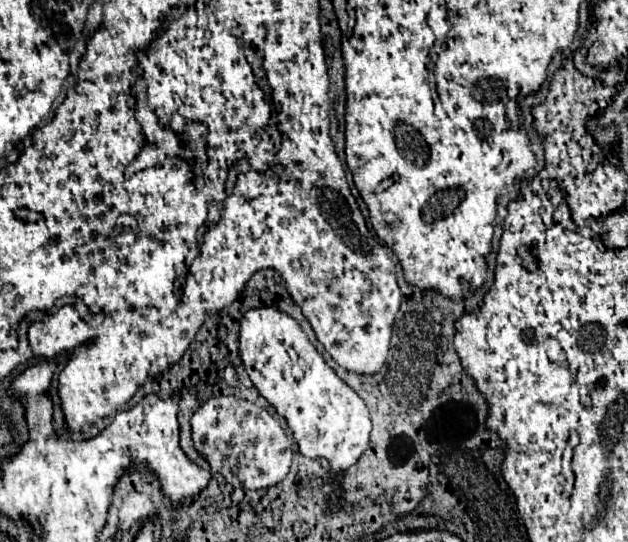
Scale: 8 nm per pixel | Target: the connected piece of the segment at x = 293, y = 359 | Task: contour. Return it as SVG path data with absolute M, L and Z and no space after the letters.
M259 306L247 310L239 326L239 356L257 392L277 410L279 416L287 420L303 456L325 458L331 464L333 478L339 478L343 470L347 470L361 458L361 454L369 444L371 432L369 410L363 398L345 380L341 380L335 374L335 370L327 366L323 356L317 352L317 348L311 344L311 340L307 338L307 334L293 316L281 312L277 306Z

